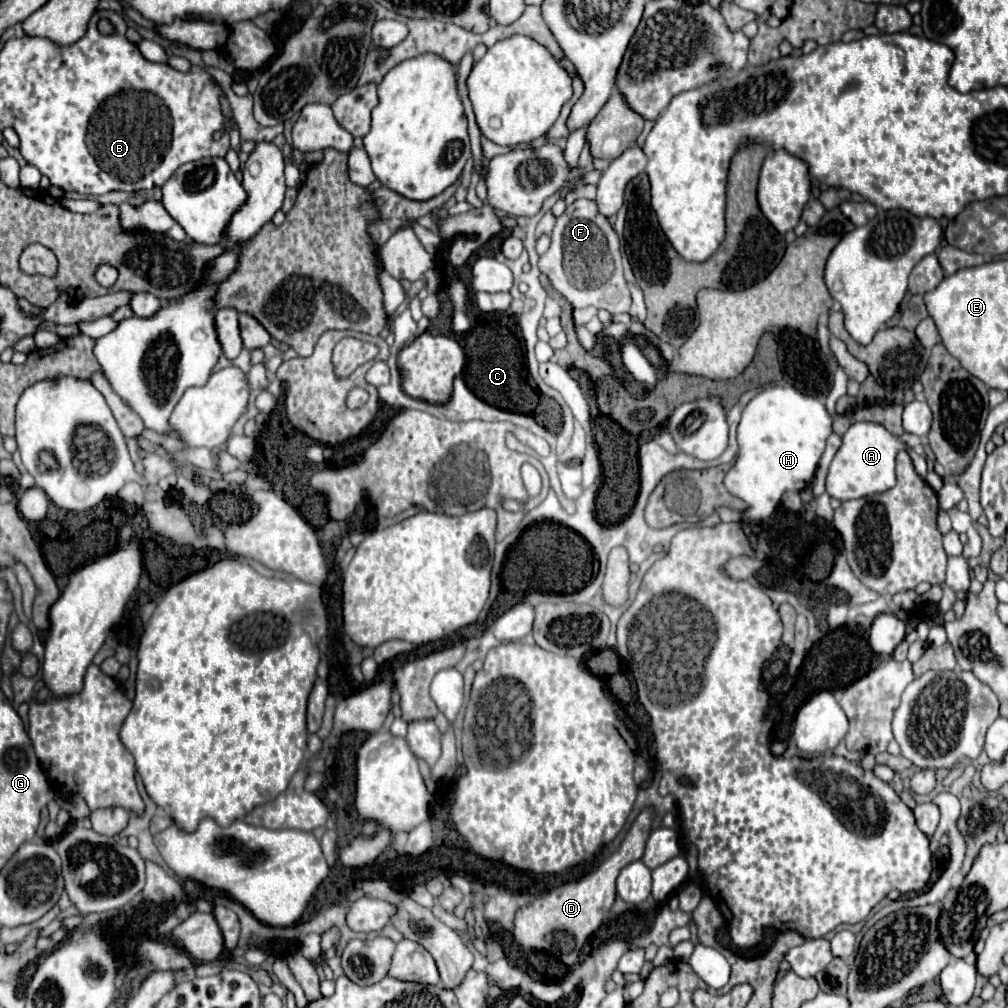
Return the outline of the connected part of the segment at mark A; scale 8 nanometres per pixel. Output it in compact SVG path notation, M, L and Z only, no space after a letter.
M854 422L846 434L842 436L842 446L838 448L836 456L832 458L832 464L828 468L828 476L826 476L826 492L836 498L836 500L852 500L852 498L862 498L862 496L870 496L870 494L882 494L886 490L890 490L894 484L896 484L896 454L900 450L908 450L910 456L912 456L912 462L914 462L914 468L916 472L926 478L926 458L916 454L912 448L908 448L898 436L890 434L882 424L876 424L876 422Z

